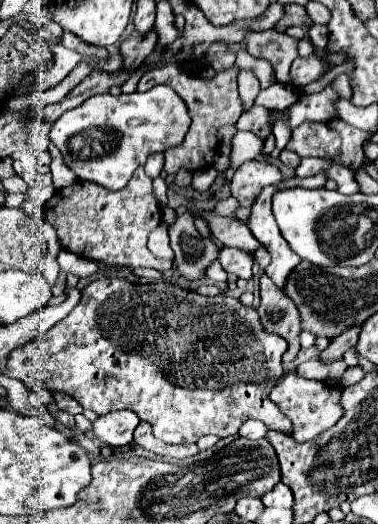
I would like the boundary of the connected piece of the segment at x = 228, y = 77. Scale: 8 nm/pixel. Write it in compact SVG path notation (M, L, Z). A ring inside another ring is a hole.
M165 63L161 67L147 71L137 85L137 91L149 91L153 85L159 85L159 83L169 85L171 89L175 89L185 99L185 103L189 107L189 115L191 115L193 123L191 123L189 133L185 135L185 141L179 147L167 149L163 153L165 155L165 167L163 169L167 173L177 173L179 169L189 169L189 167L205 167L207 165L205 159L213 159L211 155L215 155L215 151L219 147L217 129L221 125L237 123L237 119L243 113L241 99L237 95L237 73L239 73L237 65L233 65L231 69L225 69L225 71L217 71L211 79L199 77L199 75L189 73L185 69L187 69L185 63Z

